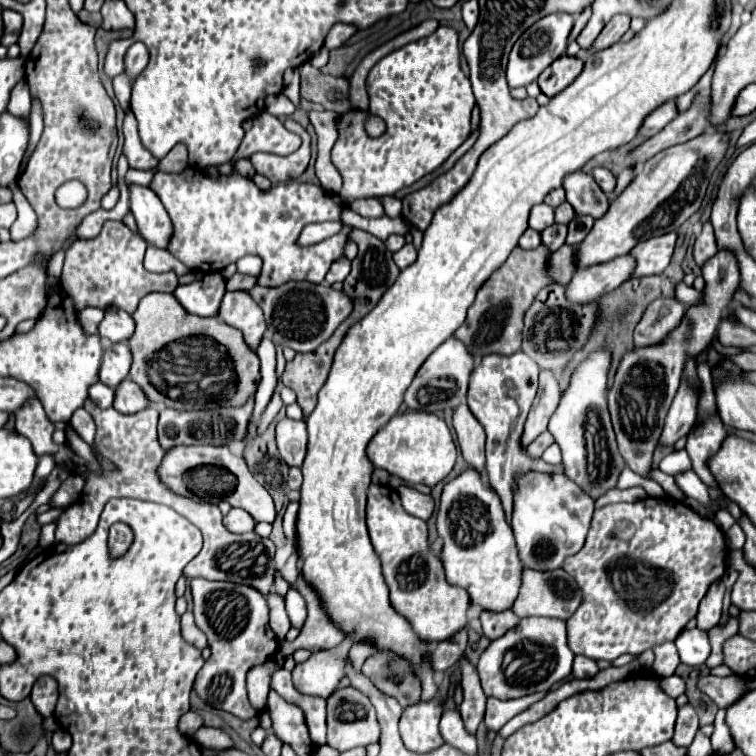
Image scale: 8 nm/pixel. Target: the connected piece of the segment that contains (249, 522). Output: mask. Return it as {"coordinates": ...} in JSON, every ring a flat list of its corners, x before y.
{"coordinates":[[232,509,226,517,224,517,224,525,228,531,232,533,248,533,248,531,254,531,254,517,242,509]]}

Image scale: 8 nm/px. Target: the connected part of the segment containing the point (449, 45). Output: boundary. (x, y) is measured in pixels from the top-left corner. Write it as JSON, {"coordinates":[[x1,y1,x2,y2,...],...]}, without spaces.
{"coordinates":[[440,25,427,38,410,43,381,59,370,71,366,89,370,95,370,113,386,121,386,133,372,139,364,131,366,113,350,109,338,119,338,141,332,147,332,163,342,175,340,197,350,205,356,199,386,197,398,189,410,187,424,175,436,171,470,135,470,115,474,109,474,95,468,77,460,69,458,33,452,27]]}

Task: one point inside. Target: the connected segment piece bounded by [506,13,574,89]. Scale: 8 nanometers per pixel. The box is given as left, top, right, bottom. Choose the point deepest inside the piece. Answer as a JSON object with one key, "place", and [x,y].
{"place":[545,41]}

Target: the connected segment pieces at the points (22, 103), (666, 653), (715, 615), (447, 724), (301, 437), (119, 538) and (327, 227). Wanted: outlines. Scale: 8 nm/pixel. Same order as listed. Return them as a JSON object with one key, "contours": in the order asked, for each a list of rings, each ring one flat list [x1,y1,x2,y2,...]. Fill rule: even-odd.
{"contours":[[[24,79,12,89,12,97,10,97,7,110,30,123,30,95,28,95,28,87]],[[664,643,660,647,654,647,654,653,656,653,656,661,652,665,654,673,658,677,670,677,670,675,674,675,676,667,680,665,680,657,678,657,676,645,674,643]],[[716,581,700,603,700,611,696,615,696,627,700,627,702,631,710,631,712,627,716,627,722,615,722,601,724,601,724,583]],[[444,709,442,719,440,719,440,735,444,737,446,743,454,745,456,749,466,751,466,755,478,753,476,737,464,729,464,723,462,723,462,717,458,711]],[[282,419,276,425,276,443,282,459,290,467,300,467,303,464,307,452,308,433,304,421,294,419],[300,459,300,461,292,461]],[[114,523,114,525,110,527,110,537,108,537,110,553,112,553,114,557,118,557,118,555,122,555,124,551,128,551,130,543,132,543,132,531,130,531,130,527,124,525,124,523]],[[332,221,332,223,314,223,314,225,306,225,298,243,300,245,314,245,318,241,324,241,326,237,332,237,334,233,340,233,342,223,340,221]]]}

